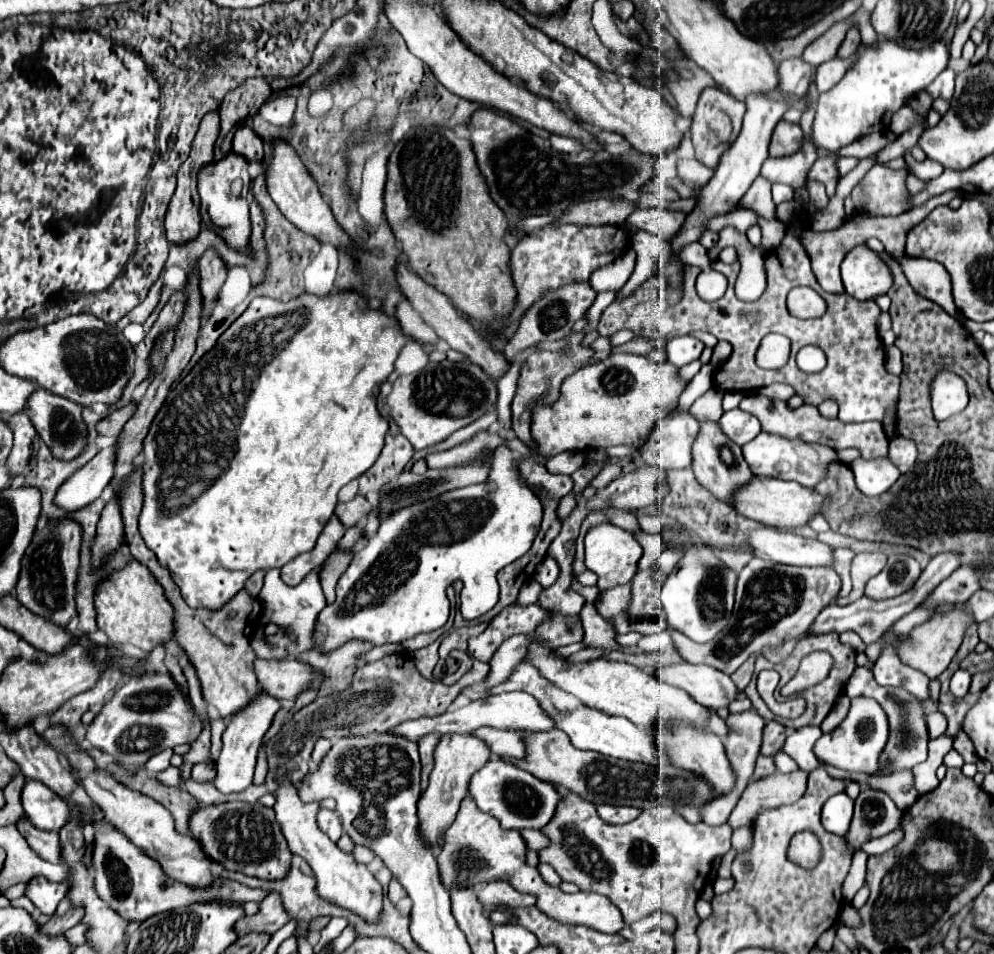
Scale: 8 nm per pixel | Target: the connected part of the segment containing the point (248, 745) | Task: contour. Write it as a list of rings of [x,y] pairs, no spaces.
[[[261,691],[261,695],[243,711],[239,711],[237,715],[231,717],[231,723],[227,725],[225,733],[223,733],[223,751],[217,759],[217,777],[215,777],[215,787],[229,795],[229,793],[239,793],[245,791],[251,783],[253,783],[253,771],[255,771],[255,759],[257,759],[257,751],[261,747],[263,735],[267,733],[273,715],[279,711],[279,701],[269,697],[265,691]]]

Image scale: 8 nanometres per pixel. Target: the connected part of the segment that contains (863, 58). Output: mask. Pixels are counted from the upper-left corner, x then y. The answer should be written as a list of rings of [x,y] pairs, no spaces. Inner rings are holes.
[[[879,37],[877,47],[859,47],[859,59],[849,67],[843,79],[829,91],[819,95],[817,115],[811,127],[811,135],[803,139],[803,149],[799,153],[773,159],[769,157],[763,163],[761,175],[771,183],[791,185],[795,191],[807,183],[807,173],[817,159],[817,149],[837,151],[873,131],[881,131],[889,125],[891,115],[901,109],[909,97],[913,97],[923,87],[931,85],[933,79],[949,63],[949,45],[939,39],[925,49],[909,49],[897,41],[887,41]]]

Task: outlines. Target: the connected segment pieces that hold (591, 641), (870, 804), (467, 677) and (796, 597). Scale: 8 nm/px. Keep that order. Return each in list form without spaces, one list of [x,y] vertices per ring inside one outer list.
[[[587,603],[581,609],[579,615],[581,615],[583,629],[585,629],[585,639],[583,641],[589,647],[605,647],[605,649],[611,649],[611,651],[633,651],[633,653],[639,653],[637,647],[621,647],[621,645],[615,643],[614,625],[599,615],[599,611],[595,609],[593,603]]]
[[[865,789],[855,799],[855,815],[849,831],[845,833],[847,847],[855,853],[869,839],[883,837],[899,829],[903,811],[883,791]]]
[[[393,653],[383,657],[381,661],[359,667],[353,675],[353,681],[349,683],[345,691],[319,695],[313,703],[299,709],[291,717],[291,721],[283,725],[283,729],[267,745],[269,769],[273,771],[275,767],[287,767],[289,779],[299,783],[309,773],[309,759],[311,759],[315,741],[321,737],[339,739],[339,737],[351,737],[351,735],[383,733],[409,719],[435,717],[445,713],[447,707],[453,703],[453,699],[465,687],[487,679],[487,669],[491,665],[477,661],[473,655],[471,655],[471,661],[473,661],[473,667],[453,685],[443,685],[441,681],[425,679],[413,665],[413,659],[405,653]]]
[[[753,557],[737,577],[735,609],[729,629],[705,645],[673,631],[673,643],[687,663],[703,663],[731,675],[747,661],[751,653],[759,653],[761,647],[779,645],[807,631],[813,619],[837,599],[839,591],[841,577],[831,567],[793,567]]]

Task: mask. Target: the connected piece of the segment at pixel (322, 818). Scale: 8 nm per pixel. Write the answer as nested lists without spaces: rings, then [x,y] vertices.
[[[321,809],[319,815],[317,815],[317,825],[319,829],[333,841],[337,843],[339,837],[343,835],[343,827],[341,827],[341,821],[339,821],[339,815],[331,809]]]

